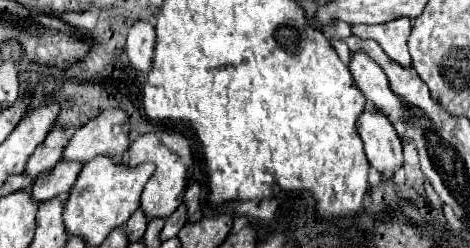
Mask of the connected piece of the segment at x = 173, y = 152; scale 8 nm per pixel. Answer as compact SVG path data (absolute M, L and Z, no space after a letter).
M156 132L156 134L144 134L138 140L134 140L128 148L128 166L138 166L144 162L152 162L156 166L152 178L146 182L146 188L142 192L140 208L146 214L146 218L168 218L180 204L182 194L186 186L186 170L192 164L192 150L190 142L182 138L180 134L168 134L168 132Z

